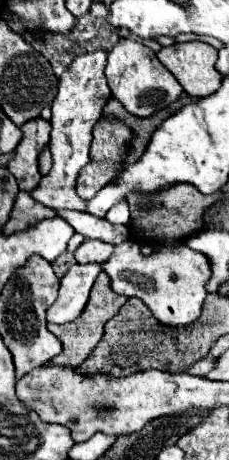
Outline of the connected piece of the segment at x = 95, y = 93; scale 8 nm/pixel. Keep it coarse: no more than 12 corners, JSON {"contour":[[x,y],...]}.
{"contour":[[108,51],[78,55],[52,101],[54,165],[30,191],[86,211],[76,177],[112,97]]}

